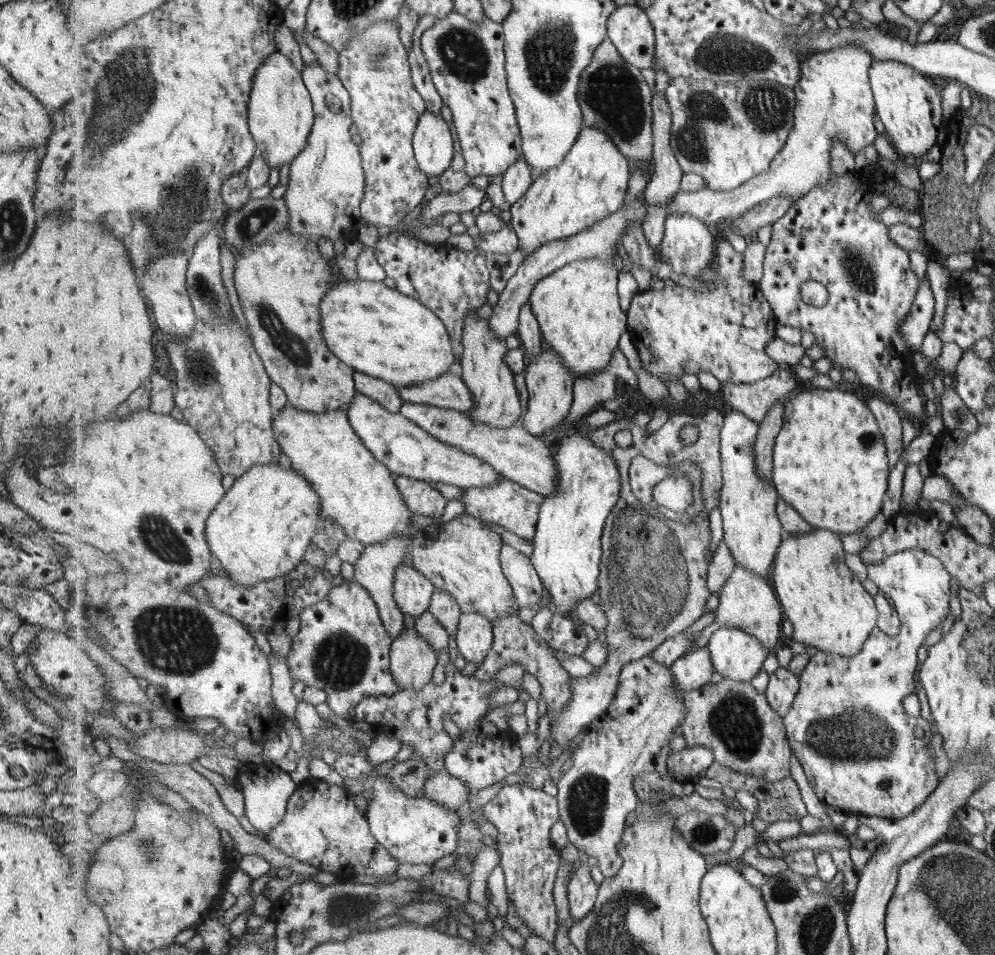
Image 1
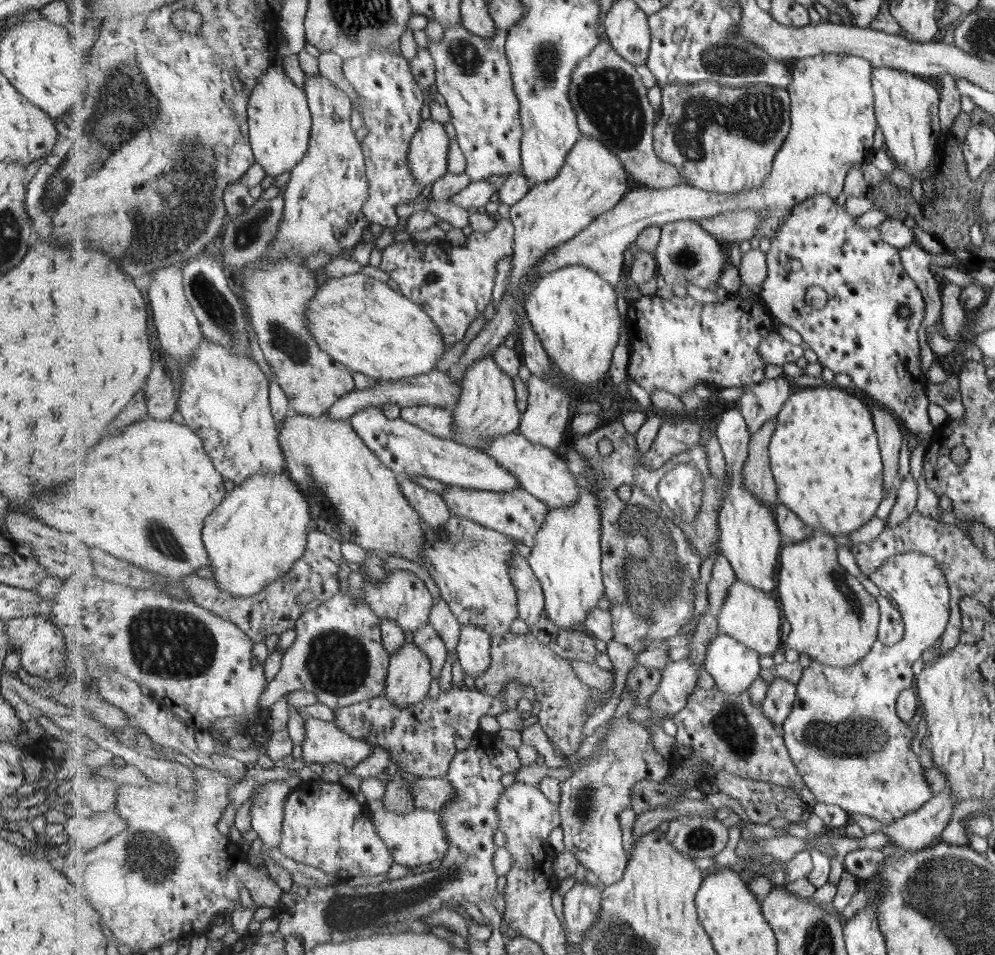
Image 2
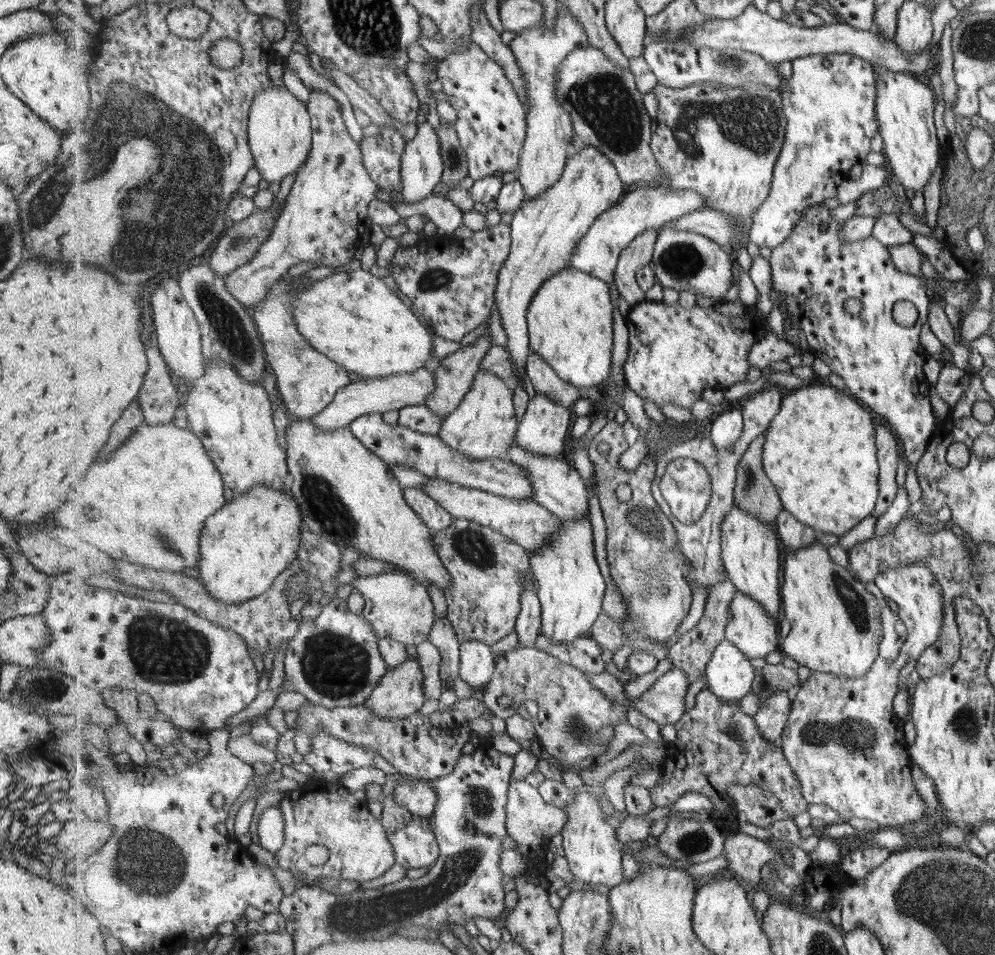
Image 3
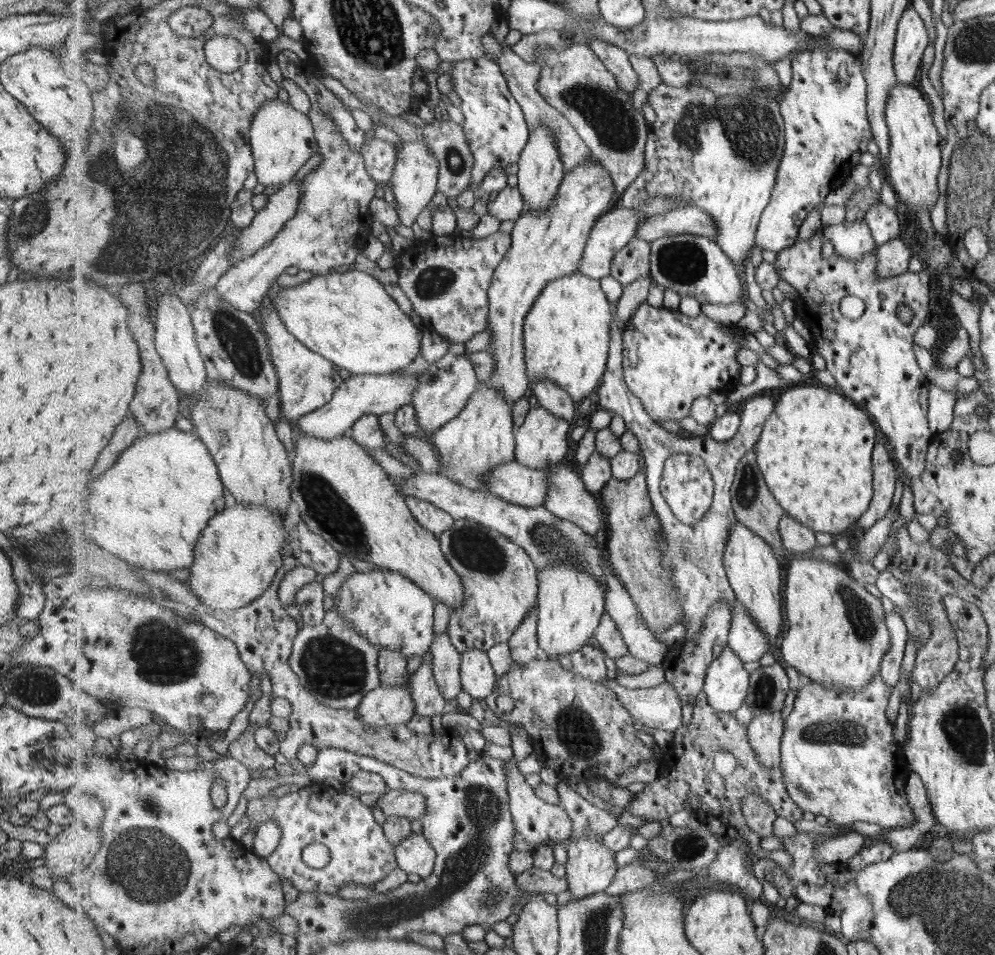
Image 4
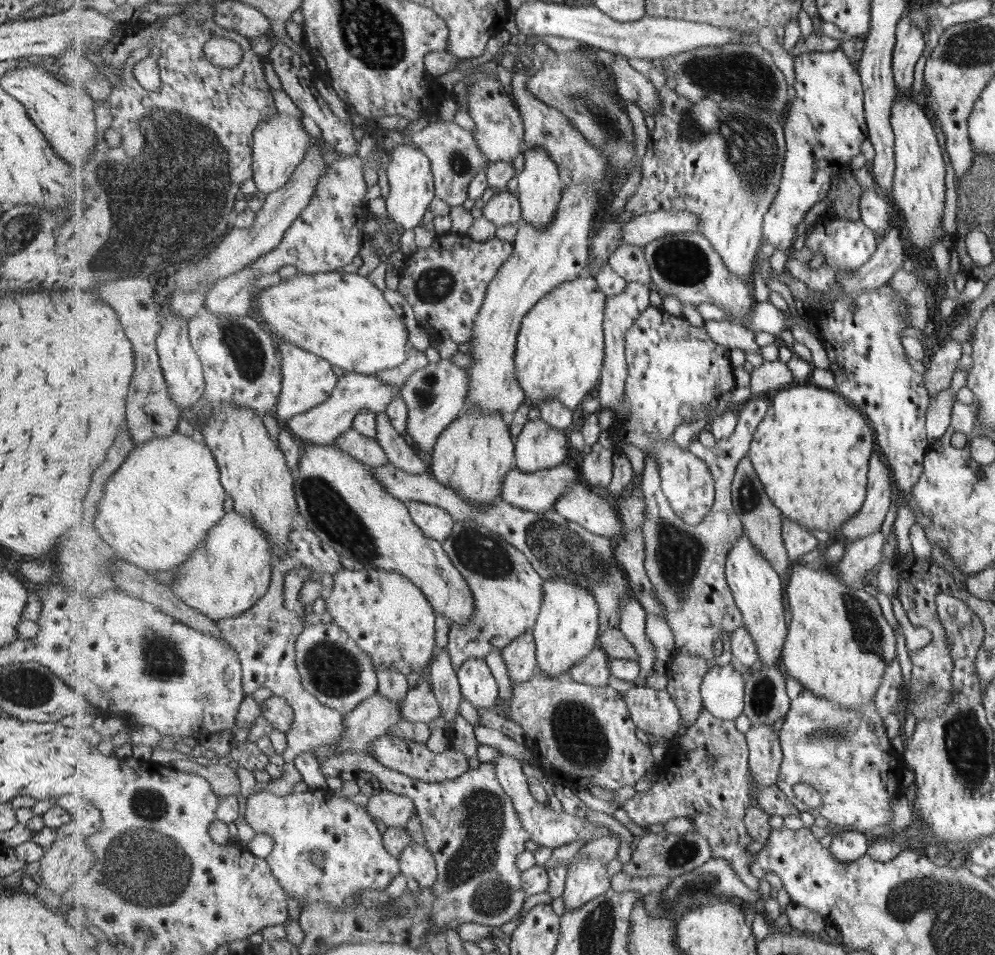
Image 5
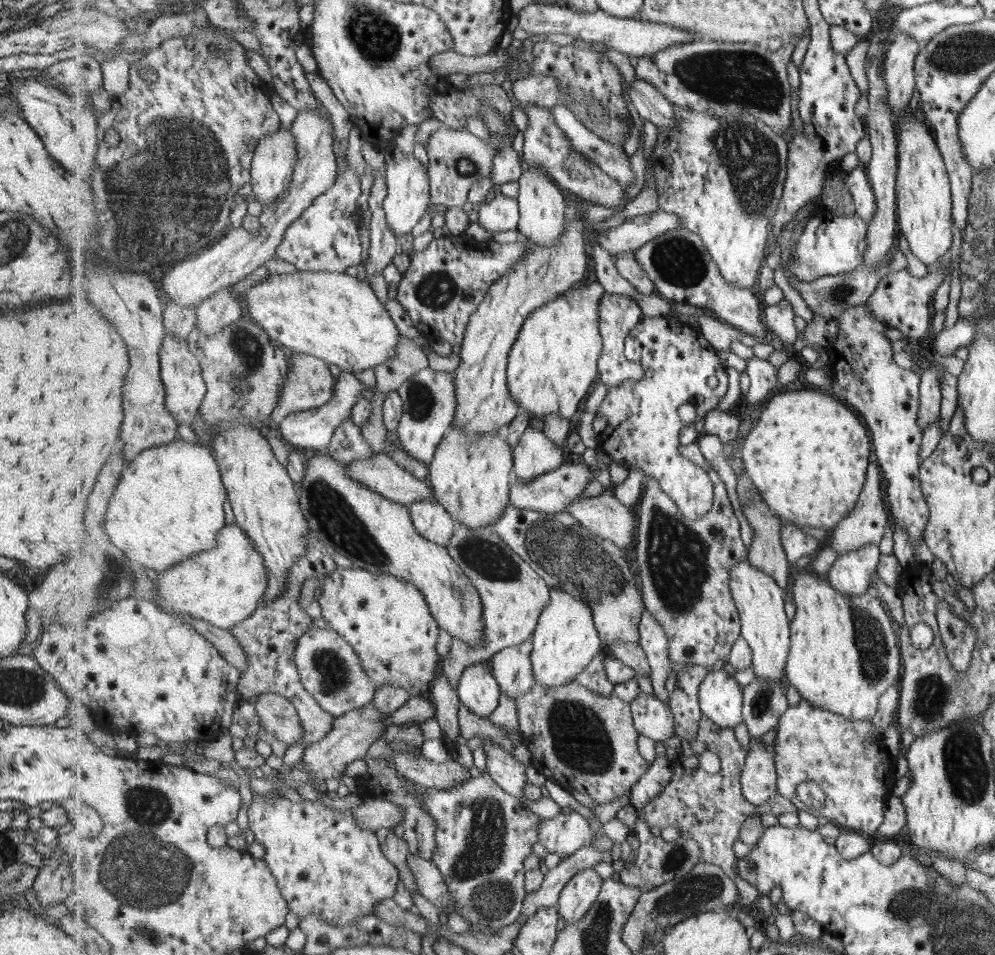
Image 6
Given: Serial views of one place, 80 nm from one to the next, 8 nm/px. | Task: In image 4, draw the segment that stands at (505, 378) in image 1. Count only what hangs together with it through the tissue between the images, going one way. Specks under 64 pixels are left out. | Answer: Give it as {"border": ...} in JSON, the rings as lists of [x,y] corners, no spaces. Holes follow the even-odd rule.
{"border":[[[481,383],[463,411],[434,434],[433,442],[444,462],[439,474],[473,491],[490,492],[491,489],[486,486],[486,476],[497,465],[516,459],[516,423],[509,405],[505,396],[497,394],[493,386]]]}

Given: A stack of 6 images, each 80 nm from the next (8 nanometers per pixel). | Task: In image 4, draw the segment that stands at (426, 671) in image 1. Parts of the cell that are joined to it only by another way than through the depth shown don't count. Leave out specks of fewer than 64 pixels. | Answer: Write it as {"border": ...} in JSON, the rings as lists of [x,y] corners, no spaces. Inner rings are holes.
{"border":[[[411,677],[409,683],[400,687],[389,688],[379,685],[372,690],[357,710],[360,719],[370,727],[384,727],[409,722],[416,714],[416,702],[411,694]]]}

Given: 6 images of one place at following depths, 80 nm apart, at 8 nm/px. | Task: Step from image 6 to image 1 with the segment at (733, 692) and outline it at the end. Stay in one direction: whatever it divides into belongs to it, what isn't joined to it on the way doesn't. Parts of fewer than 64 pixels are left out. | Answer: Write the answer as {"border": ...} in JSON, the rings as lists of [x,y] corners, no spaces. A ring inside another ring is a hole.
{"border":[[[725,625],[711,635],[708,649],[716,672],[739,682],[752,681],[771,654],[771,649],[755,636]]]}

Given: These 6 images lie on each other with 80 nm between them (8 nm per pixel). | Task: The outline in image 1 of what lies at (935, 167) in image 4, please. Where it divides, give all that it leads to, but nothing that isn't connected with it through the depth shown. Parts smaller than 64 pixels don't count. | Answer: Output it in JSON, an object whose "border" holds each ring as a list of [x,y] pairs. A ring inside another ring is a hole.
{"border":[[[893,59],[874,61],[870,82],[876,98],[876,112],[885,126],[891,144],[904,159],[913,156],[915,161],[933,144],[939,128],[939,92],[927,84],[923,75],[911,65]]]}

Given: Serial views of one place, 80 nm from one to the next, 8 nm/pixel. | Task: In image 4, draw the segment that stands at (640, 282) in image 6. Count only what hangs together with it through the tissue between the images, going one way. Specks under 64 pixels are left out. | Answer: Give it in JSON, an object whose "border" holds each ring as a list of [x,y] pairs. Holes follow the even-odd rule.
{"border":[[[636,238],[613,259],[612,277],[627,287],[639,278],[649,275],[652,243]]]}

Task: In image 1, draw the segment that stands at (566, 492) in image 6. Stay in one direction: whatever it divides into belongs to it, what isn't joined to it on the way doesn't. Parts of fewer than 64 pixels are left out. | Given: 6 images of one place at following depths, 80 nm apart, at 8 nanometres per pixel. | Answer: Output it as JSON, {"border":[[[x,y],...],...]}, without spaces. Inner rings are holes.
{"border":[[[360,392],[346,406],[348,420],[365,446],[396,476],[407,476],[429,482],[444,482],[467,489],[493,486],[503,476],[482,458],[456,446],[443,443],[417,426],[405,415],[392,413],[368,394]]]}

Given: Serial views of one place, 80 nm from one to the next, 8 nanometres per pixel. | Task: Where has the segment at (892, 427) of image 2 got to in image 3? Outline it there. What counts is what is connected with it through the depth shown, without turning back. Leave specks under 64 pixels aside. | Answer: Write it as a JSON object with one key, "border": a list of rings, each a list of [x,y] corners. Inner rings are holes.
{"border":[[[880,422],[877,426],[878,458],[880,460],[880,498],[877,500],[873,517],[879,518],[887,512],[900,490],[897,484],[899,460],[903,457],[901,442],[893,434],[893,430]]]}

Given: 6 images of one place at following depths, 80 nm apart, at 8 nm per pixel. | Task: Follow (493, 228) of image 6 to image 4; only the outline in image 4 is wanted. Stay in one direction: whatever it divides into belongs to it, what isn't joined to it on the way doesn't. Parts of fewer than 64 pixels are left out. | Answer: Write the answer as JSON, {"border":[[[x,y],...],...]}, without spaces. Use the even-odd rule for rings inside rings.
{"border":[[[507,185],[500,193],[494,195],[488,202],[488,213],[499,221],[516,220],[526,210],[526,202],[518,185]]]}

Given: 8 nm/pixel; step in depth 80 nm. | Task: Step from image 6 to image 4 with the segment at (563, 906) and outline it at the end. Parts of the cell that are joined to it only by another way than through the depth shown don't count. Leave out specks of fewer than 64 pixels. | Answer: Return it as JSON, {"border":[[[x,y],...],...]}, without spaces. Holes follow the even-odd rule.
{"border":[[[581,836],[568,847],[567,878],[573,900],[607,890],[617,874],[615,854],[603,844],[603,838]]]}

